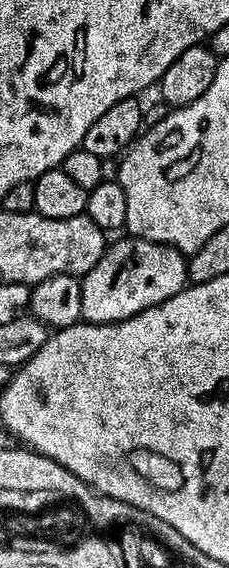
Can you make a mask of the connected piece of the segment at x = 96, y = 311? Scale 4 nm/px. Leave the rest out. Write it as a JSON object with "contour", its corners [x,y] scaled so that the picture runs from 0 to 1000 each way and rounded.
{"contour":[[[537,415],[524,426],[489,424],[454,440],[441,458],[406,465],[384,482],[354,489],[354,549],[358,565],[476,570],[480,567],[541,567],[659,539],[699,539],[721,528],[773,521],[803,504],[821,502],[817,454],[782,440],[747,433],[686,430],[651,423]]]}

